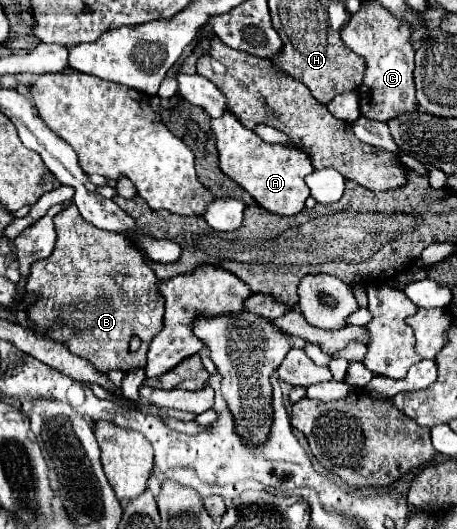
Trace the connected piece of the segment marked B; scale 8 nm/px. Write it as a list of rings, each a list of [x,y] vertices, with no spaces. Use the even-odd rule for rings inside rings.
[[[75,205],[63,209],[53,221],[57,229],[55,249],[51,257],[35,261],[31,265],[31,273],[25,285],[25,291],[39,293],[39,301],[29,309],[29,319],[35,323],[35,331],[45,333],[59,343],[67,343],[71,353],[89,359],[101,373],[113,369],[131,371],[137,367],[145,367],[149,343],[163,327],[165,301],[161,297],[161,291],[157,289],[157,275],[125,235],[101,231],[91,223],[85,223]],[[133,337],[141,339],[139,351],[129,349]]]

